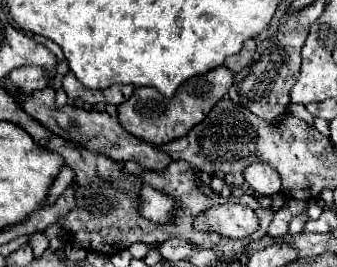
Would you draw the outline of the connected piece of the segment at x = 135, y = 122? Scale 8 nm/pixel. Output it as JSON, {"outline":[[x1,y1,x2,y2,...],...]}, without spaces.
{"outline":[[222,65,184,81,182,89,178,89,176,95,170,99,160,95,154,87,136,87,134,95,126,103,118,105,118,119,120,125,134,137,140,137,154,145,164,145,168,141,186,135,194,125,202,123,202,119,210,113,210,109,228,93,230,85,232,85,232,71]]}

